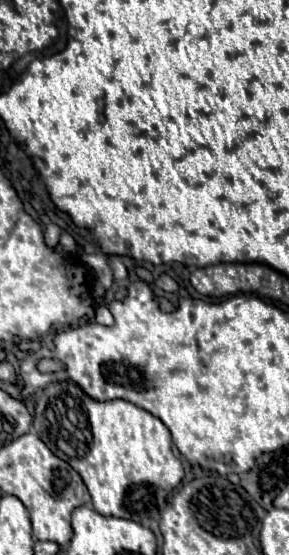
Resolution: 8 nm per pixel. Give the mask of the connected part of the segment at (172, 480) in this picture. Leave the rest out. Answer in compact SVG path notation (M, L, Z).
M69 380L55 382L39 394L35 404L33 426L39 438L45 442L45 446L55 456L71 464L73 470L79 472L93 498L93 506L101 516L127 518L139 524L159 520L161 512L165 510L167 496L183 480L183 464L171 450L171 434L165 428L165 424L131 402L125 400L97 402L91 400L79 386L75 386Z

